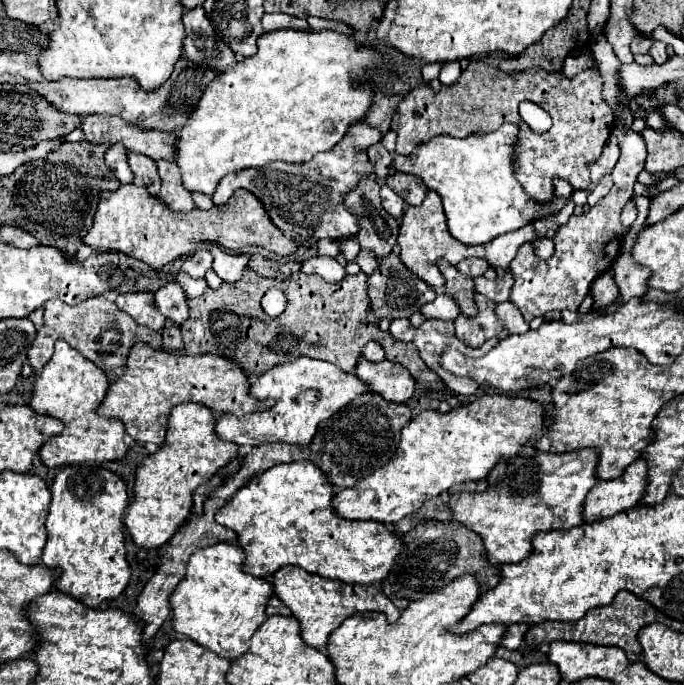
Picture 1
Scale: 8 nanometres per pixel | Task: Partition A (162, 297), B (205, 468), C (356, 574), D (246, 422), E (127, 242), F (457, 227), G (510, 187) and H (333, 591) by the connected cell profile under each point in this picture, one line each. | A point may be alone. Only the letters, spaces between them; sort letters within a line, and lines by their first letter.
A
B
C
D
E
F G
H

